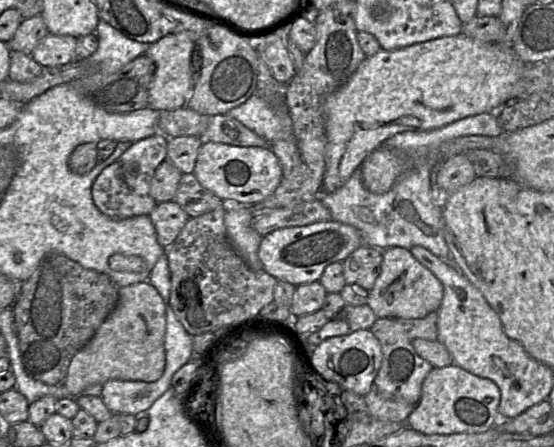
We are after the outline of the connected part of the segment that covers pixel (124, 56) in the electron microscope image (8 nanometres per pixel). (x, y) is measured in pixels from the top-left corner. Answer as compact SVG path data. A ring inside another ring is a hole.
M99 20L95 33L99 45L88 60L94 65L94 73L110 75L126 64L144 55L151 44L137 42L124 36L104 20Z

